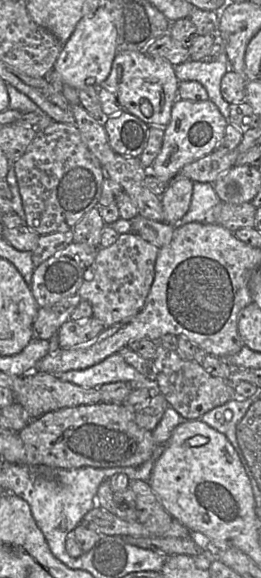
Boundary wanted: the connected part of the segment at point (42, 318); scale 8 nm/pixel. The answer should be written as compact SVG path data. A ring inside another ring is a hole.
M76 293L52 306L39 308L33 324L33 338L50 341L60 327L70 320L72 312L81 300L80 295Z

